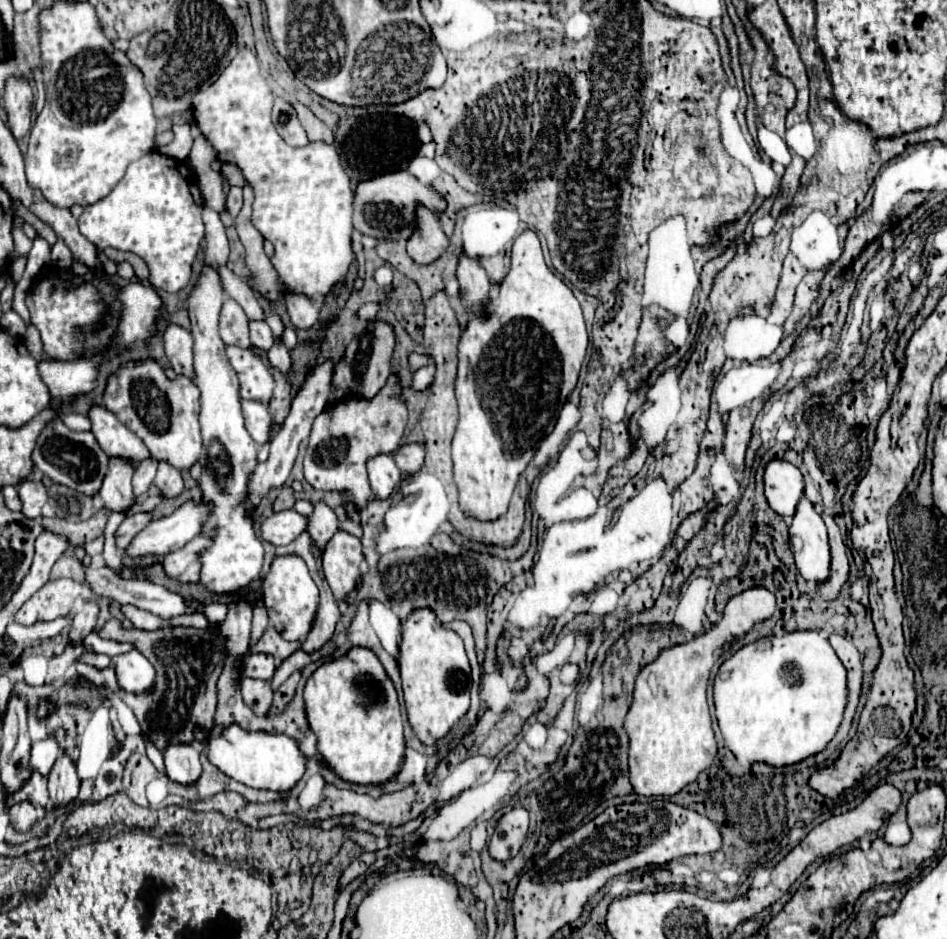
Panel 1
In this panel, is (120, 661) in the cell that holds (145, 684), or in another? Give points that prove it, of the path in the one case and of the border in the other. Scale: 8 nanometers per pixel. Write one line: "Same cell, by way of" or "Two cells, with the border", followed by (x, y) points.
Same cell, by way of (135, 672)

